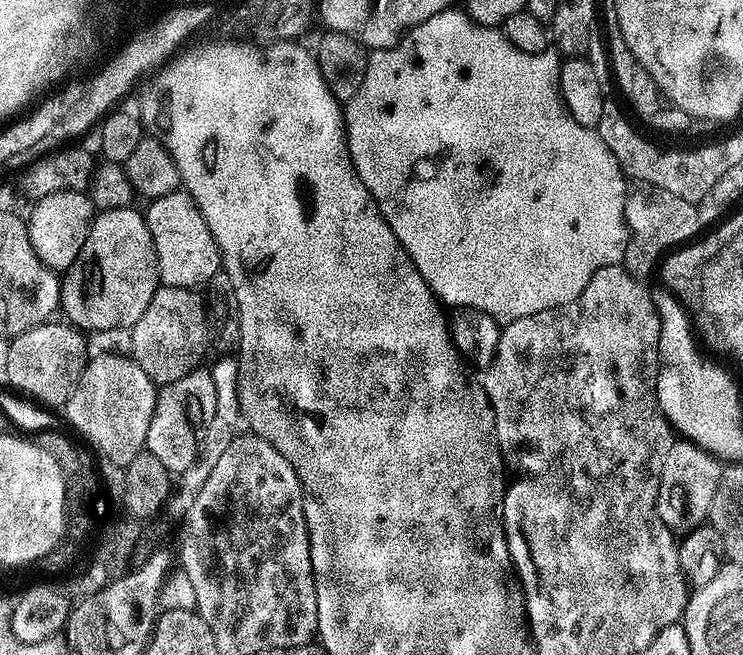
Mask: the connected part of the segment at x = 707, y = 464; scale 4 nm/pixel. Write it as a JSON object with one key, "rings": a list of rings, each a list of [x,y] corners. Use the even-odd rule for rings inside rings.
{"rings":[[[673,439],[670,454],[666,454],[666,462],[662,466],[662,478],[658,488],[656,513],[660,521],[673,534],[687,534],[701,527],[708,520],[721,475],[721,461],[706,449],[693,444],[690,439]]]}

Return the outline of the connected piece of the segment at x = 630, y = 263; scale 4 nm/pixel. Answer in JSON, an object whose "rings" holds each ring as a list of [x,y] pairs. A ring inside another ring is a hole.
{"rings":[[[637,183],[627,189],[624,198],[624,224],[628,227],[628,241],[622,266],[637,278],[653,275],[662,257],[677,246],[687,245],[701,231],[696,205],[677,198],[670,190],[656,188],[652,184]]]}

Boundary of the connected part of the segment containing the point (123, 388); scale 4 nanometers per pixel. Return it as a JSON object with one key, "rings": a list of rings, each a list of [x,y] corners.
{"rings":[[[96,354],[84,367],[62,412],[110,463],[127,466],[139,452],[145,451],[157,391],[158,386],[148,377],[148,371],[138,366],[131,355]]]}

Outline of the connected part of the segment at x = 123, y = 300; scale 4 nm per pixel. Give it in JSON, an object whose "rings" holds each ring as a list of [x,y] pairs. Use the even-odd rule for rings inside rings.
{"rings":[[[135,207],[100,212],[88,228],[78,258],[62,276],[60,308],[75,327],[89,332],[131,328],[146,314],[160,284],[148,221]]]}

